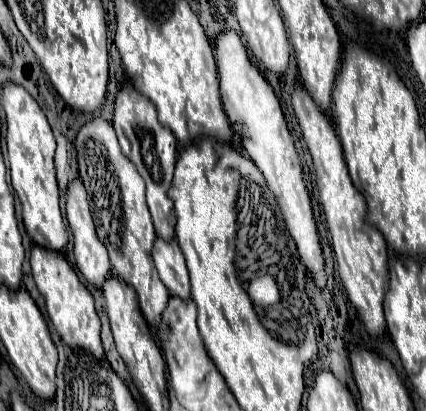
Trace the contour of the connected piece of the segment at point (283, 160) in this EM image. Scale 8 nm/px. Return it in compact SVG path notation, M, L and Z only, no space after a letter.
M224 32L214 40L214 52L216 52L216 64L218 64L218 78L220 78L220 92L224 110L234 126L234 130L242 138L242 146L252 158L252 162L258 166L262 176L266 178L268 188L274 192L278 208L284 216L284 222L288 226L288 232L292 240L296 242L300 262L306 266L306 270L312 276L312 282L322 288L326 284L326 272L324 272L324 258L322 248L318 240L318 228L314 222L310 196L302 178L302 164L294 146L294 140L290 136L284 112L280 108L280 102L272 90L272 86L264 80L260 70L248 60L246 48L236 32Z

